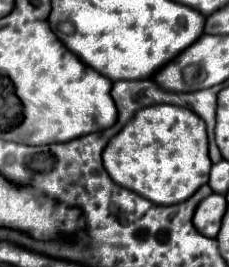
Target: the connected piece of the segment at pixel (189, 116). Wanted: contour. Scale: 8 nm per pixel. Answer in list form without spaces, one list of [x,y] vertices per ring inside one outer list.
[[[150,105],[140,109],[124,129],[110,139],[104,153],[104,167],[114,183],[130,189],[158,205],[176,205],[192,197],[210,173],[206,123],[186,107]]]

